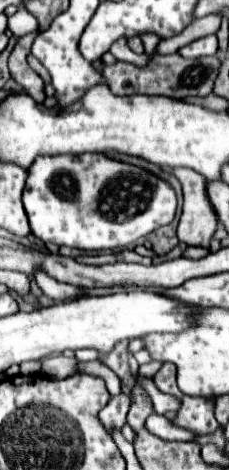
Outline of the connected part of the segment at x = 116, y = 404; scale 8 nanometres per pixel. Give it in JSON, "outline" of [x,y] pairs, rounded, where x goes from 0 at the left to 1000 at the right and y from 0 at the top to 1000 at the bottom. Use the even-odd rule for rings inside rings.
{"outline":[[[533,836],[533,840],[480,849],[480,857],[428,879],[428,891],[463,917],[533,913],[550,904],[559,870],[568,870],[568,845],[550,836]]]}

